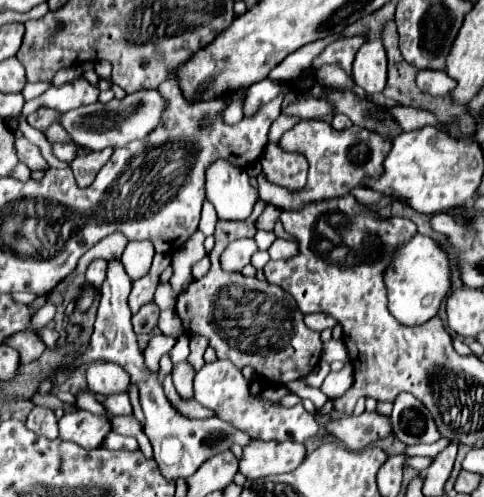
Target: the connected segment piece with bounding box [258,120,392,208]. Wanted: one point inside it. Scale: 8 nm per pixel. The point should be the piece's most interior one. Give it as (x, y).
(338, 161)

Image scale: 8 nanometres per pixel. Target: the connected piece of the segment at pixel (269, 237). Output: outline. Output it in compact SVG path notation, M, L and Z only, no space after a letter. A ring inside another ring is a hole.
M258 230L258 232L256 232L256 236L254 236L254 240L256 240L256 244L258 244L258 248L260 248L260 250L268 250L268 248L272 246L272 242L276 240L276 236L274 236L274 232Z

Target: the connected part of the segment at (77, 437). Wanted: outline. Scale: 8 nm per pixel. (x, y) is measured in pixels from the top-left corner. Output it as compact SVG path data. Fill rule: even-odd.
M86 410L76 412L64 412L64 416L58 420L60 424L60 438L74 442L86 450L100 448L104 442L104 436L112 430L106 416L92 414Z

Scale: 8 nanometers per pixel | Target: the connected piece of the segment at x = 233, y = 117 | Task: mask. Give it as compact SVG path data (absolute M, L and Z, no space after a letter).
M246 89L238 90L233 98L233 102L224 111L223 118L227 124L234 125L243 118L242 106L245 95Z

